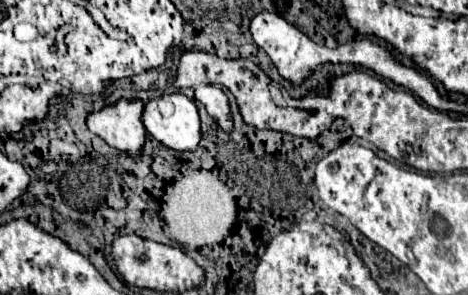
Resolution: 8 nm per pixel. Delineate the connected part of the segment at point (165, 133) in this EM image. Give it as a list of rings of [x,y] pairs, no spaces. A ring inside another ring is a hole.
[[[181,93],[151,99],[145,105],[143,123],[157,141],[173,151],[193,153],[201,141],[197,107]]]

